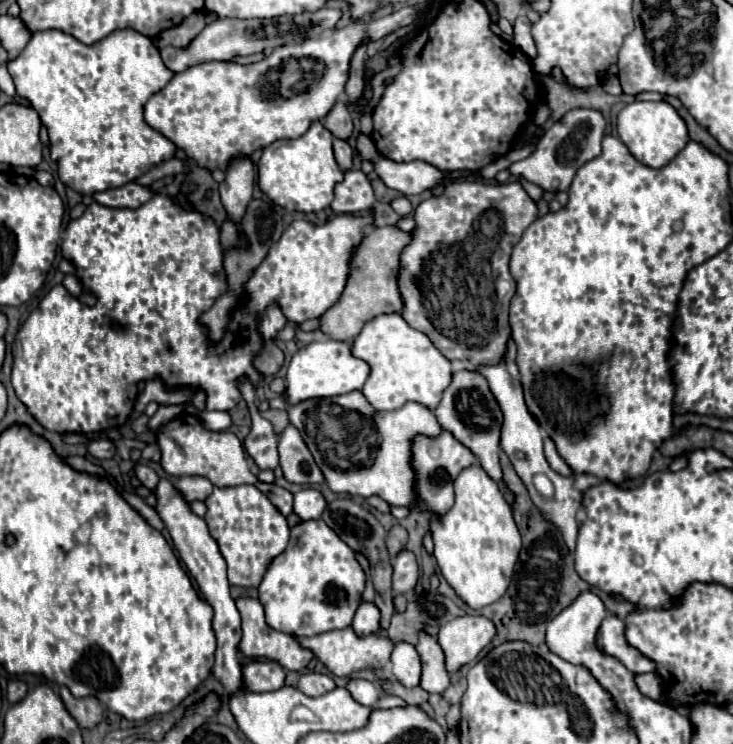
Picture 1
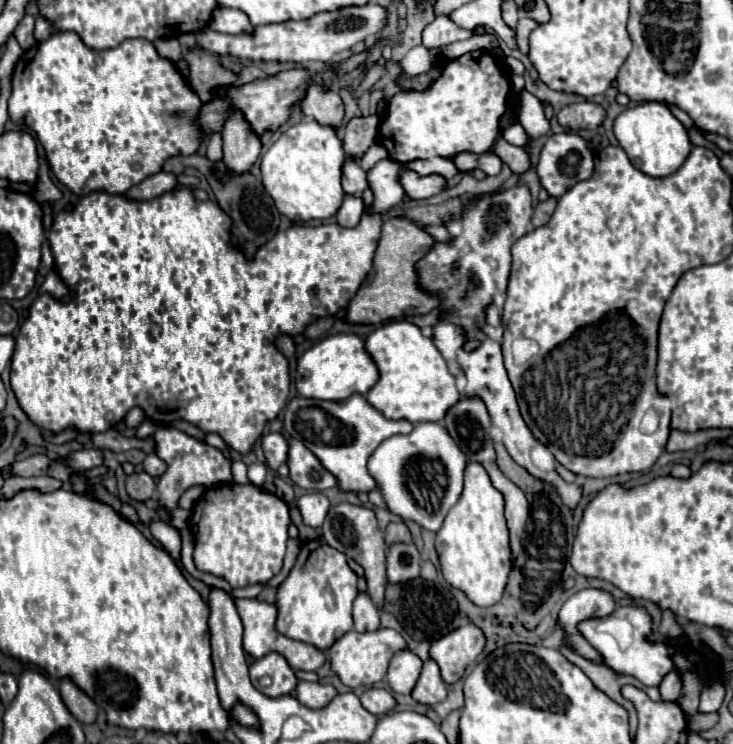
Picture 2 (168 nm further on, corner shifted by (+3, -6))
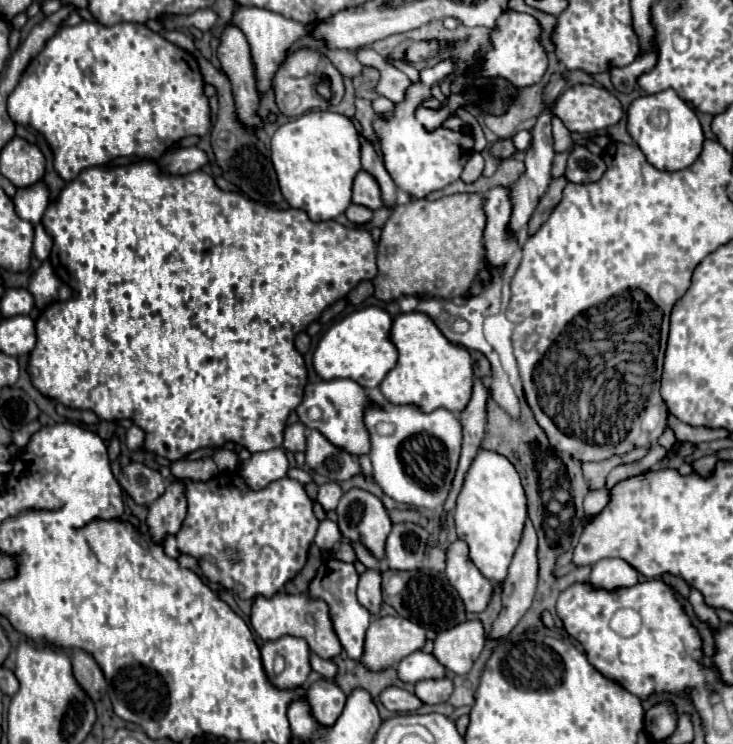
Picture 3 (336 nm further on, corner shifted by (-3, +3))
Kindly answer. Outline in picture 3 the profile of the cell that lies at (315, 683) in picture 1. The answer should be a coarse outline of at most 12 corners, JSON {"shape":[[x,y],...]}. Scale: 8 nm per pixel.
{"shape":[[316,680],[306,698],[322,724],[332,724],[346,694],[332,680]]}

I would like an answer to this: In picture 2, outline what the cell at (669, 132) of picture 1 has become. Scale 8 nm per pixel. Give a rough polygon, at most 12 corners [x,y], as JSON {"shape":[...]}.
{"shape":[[639,103],[614,121],[632,165],[676,173],[692,149],[664,103]]}

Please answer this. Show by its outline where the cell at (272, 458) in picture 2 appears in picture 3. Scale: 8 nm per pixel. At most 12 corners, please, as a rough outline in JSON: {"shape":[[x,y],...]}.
{"shape":[[296,422],[284,430],[284,448],[302,452],[306,448],[304,424]]}

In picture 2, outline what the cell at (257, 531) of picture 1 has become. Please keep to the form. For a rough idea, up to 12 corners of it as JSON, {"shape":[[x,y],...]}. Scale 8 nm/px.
{"shape":[[260,487],[206,489],[196,569],[230,587],[282,569],[288,503]]}

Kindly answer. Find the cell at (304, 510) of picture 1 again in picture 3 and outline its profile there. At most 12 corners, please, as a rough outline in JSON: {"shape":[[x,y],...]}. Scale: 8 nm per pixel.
{"shape":[[326,482],[318,490],[324,512],[336,510],[342,488]]}

